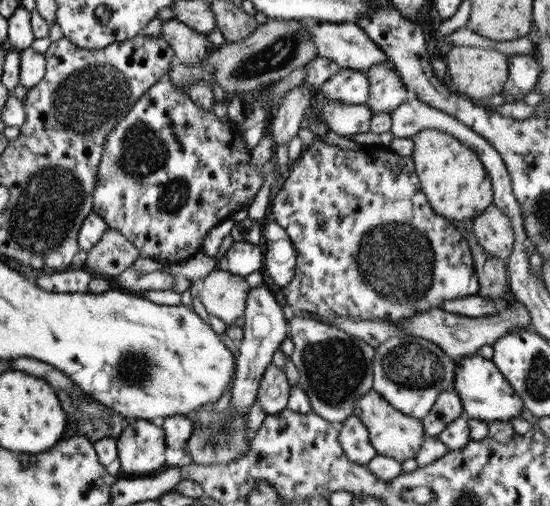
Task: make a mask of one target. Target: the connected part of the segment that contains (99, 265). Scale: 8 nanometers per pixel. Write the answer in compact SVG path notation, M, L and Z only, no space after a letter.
M108 228L101 240L88 251L85 265L99 273L111 276L112 280L119 276L119 273L123 272L123 270L131 267L139 257L137 247L128 238L125 238L119 230Z

